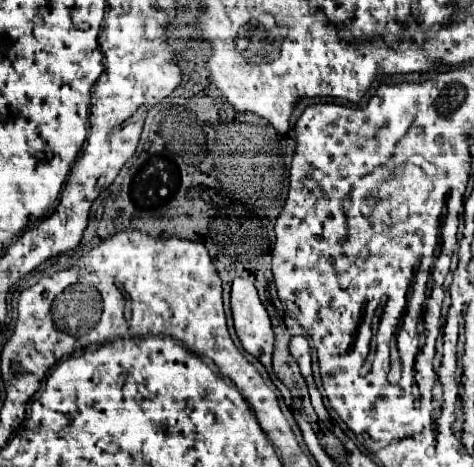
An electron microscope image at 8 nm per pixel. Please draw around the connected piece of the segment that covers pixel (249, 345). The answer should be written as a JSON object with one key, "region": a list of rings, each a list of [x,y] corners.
{"region":[[[235,278],[233,280],[233,286],[231,286],[231,310],[233,310],[233,322],[235,322],[235,330],[237,330],[237,336],[243,344],[243,348],[253,354],[269,372],[273,384],[279,388],[279,390],[287,390],[287,386],[275,376],[273,372],[273,366],[271,366],[271,356],[273,356],[273,348],[275,348],[275,332],[271,328],[271,320],[269,320],[269,314],[265,310],[265,306],[261,304],[259,300],[259,294],[253,286],[253,282],[245,280],[245,278]]]}

